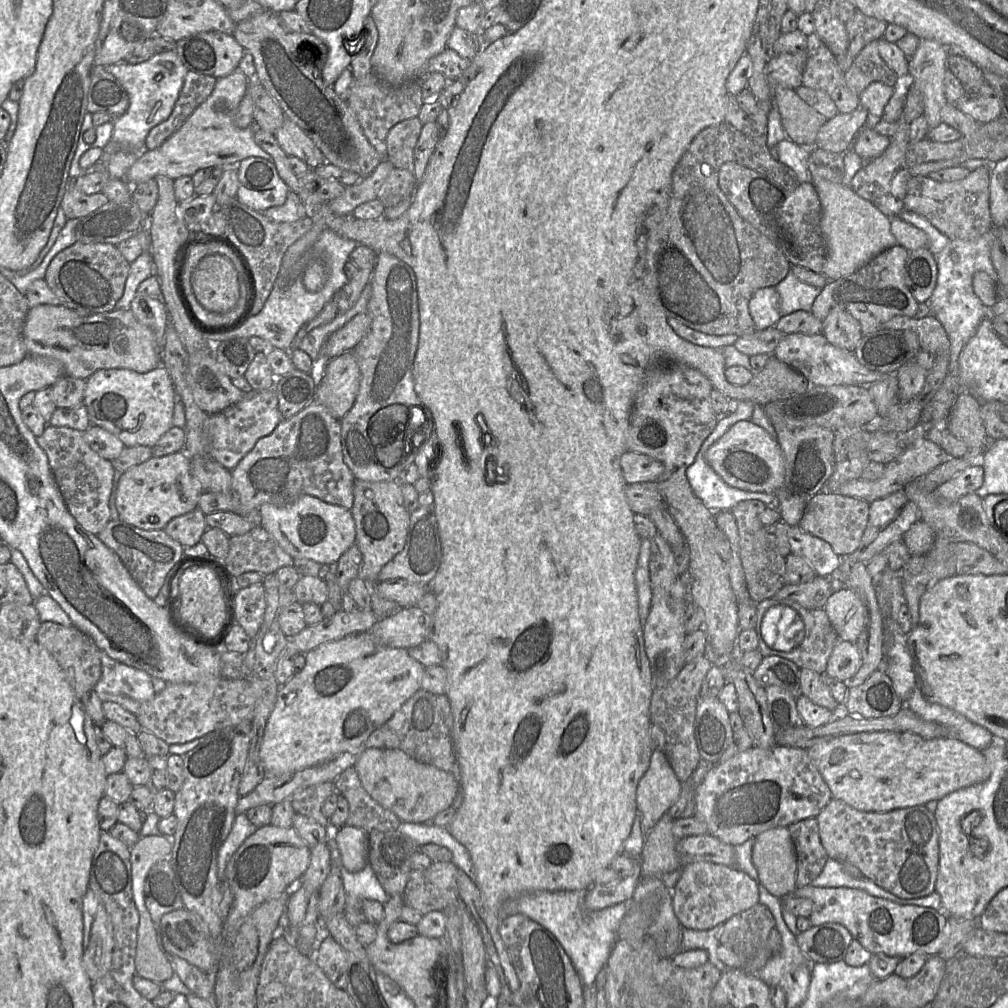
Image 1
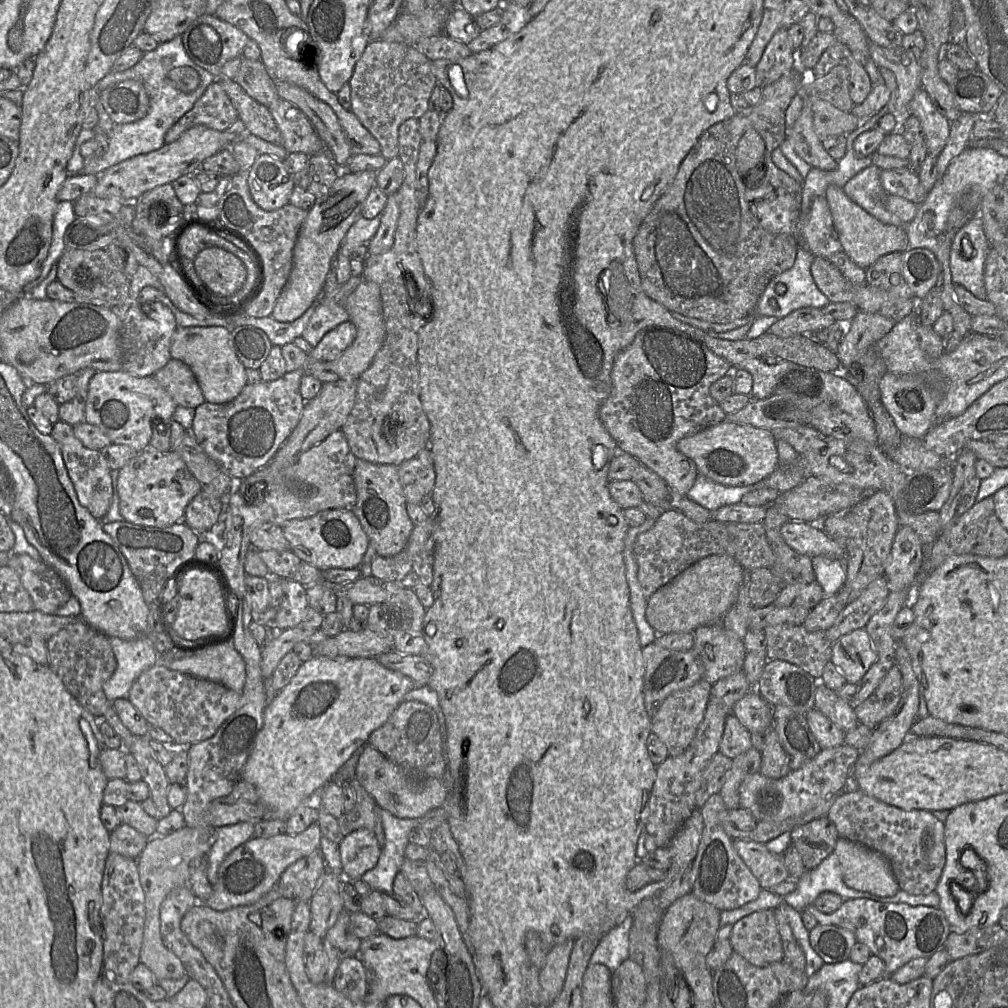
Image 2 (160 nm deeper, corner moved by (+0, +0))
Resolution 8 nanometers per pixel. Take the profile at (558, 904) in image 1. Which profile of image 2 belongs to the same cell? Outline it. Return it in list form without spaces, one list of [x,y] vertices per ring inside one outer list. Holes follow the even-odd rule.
[[[628,916],[620,925],[603,935],[590,958],[590,964],[603,964],[613,973],[630,957],[629,932],[633,918]]]

